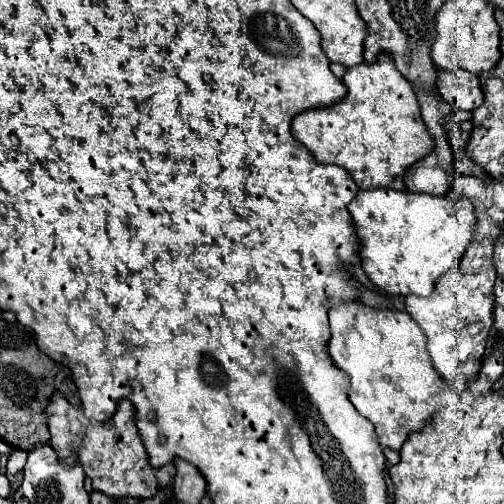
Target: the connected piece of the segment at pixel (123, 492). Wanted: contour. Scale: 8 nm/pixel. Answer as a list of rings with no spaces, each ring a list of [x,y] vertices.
[[[54,392],[48,408],[48,430],[50,430],[50,446],[58,454],[60,460],[68,456],[76,456],[76,462],[84,468],[84,474],[92,478],[92,488],[104,492],[110,498],[136,498],[146,500],[158,492],[158,482],[154,476],[154,468],[148,464],[146,450],[142,446],[138,428],[134,426],[134,406],[128,400],[118,404],[112,420],[102,426],[90,424],[84,412],[72,404],[68,404],[58,392]]]

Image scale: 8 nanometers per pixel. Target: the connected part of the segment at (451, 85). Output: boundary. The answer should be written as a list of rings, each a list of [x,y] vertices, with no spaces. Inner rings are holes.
[[[438,70],[438,92],[454,110],[474,112],[484,102],[478,76],[466,70]]]

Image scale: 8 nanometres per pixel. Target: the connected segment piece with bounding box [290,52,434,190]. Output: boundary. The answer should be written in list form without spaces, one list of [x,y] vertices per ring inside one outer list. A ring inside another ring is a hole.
[[[384,52],[378,56],[374,64],[362,64],[352,66],[344,74],[342,82],[348,88],[348,94],[344,100],[330,108],[320,110],[308,110],[294,118],[292,122],[292,136],[312,152],[314,160],[320,164],[336,164],[342,166],[358,188],[370,190],[370,188],[392,188],[392,190],[406,190],[404,186],[404,174],[406,170],[430,154],[434,150],[434,140],[426,130],[426,124],[420,116],[420,106],[414,88],[406,82],[406,78],[396,70],[394,60]]]

